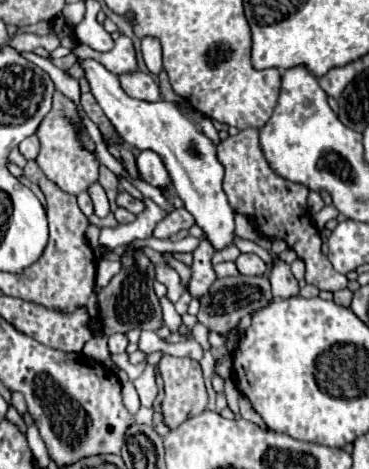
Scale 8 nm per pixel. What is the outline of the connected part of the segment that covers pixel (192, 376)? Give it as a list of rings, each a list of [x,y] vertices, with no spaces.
[[[163,356],[159,362],[159,370],[165,382],[165,398],[161,402],[161,414],[163,414],[163,424],[173,432],[179,424],[185,420],[193,418],[195,414],[201,414],[207,406],[207,392],[203,386],[203,374],[199,368],[199,362],[189,360],[189,358],[175,358],[175,356]]]

